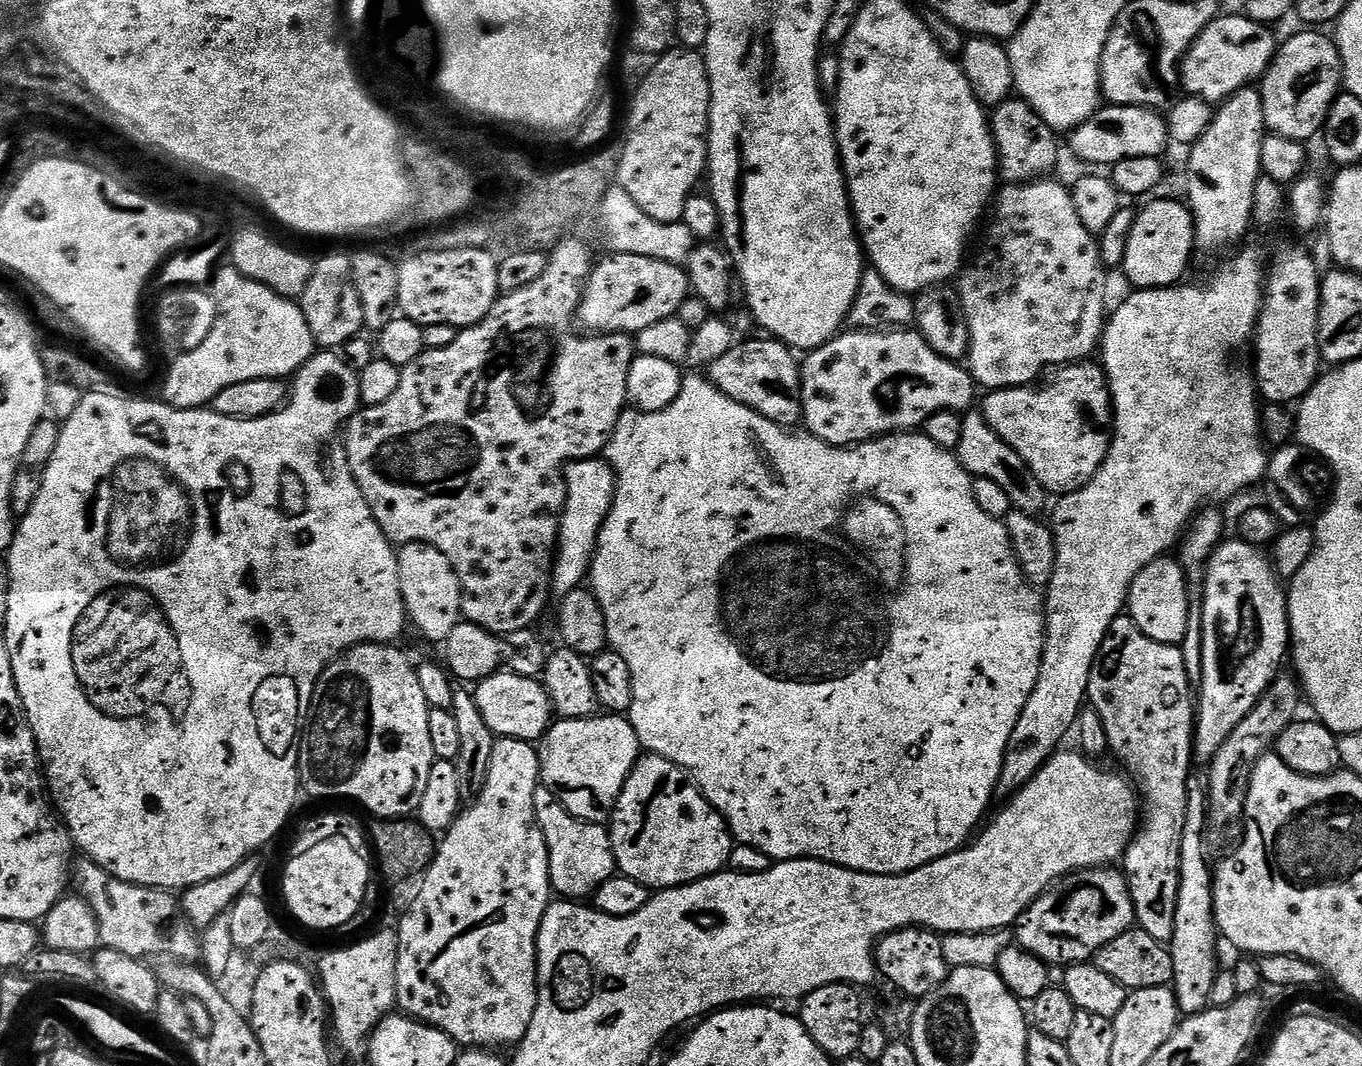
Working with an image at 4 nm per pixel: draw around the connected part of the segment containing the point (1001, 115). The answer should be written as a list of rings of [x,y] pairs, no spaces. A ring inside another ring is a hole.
[[[1013,98],[991,109],[990,127],[996,142],[998,176],[1004,184],[1033,184],[1053,175],[1060,160],[1057,133],[1036,113],[1026,101]]]

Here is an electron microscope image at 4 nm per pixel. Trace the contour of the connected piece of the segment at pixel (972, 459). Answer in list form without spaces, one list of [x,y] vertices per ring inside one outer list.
[[[972,410],[964,416],[962,422],[962,439],[959,440],[958,446],[954,449],[960,465],[975,478],[990,478],[990,482],[995,482],[997,486],[1002,486],[1006,494],[1010,494],[1010,502],[1013,509],[1025,512],[1031,516],[1040,516],[1043,513],[1044,503],[1050,500],[1049,493],[1045,492],[1044,487],[1034,478],[1034,474],[1022,462],[1019,454],[989,426],[984,417],[983,411]]]

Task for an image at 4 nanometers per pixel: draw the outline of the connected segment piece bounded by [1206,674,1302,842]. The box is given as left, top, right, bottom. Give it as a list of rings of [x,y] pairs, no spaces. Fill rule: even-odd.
[[[1281,674],[1277,676],[1268,691],[1256,703],[1254,710],[1238,722],[1234,734],[1226,738],[1222,750],[1214,754],[1207,773],[1206,783],[1208,785],[1208,827],[1214,833],[1225,836],[1226,839],[1236,842],[1241,839],[1242,825],[1244,823],[1244,806],[1248,783],[1252,777],[1252,771],[1256,769],[1256,763],[1260,757],[1267,755],[1275,745],[1276,739],[1301,715],[1300,704],[1302,705],[1302,689],[1300,681],[1292,674]]]

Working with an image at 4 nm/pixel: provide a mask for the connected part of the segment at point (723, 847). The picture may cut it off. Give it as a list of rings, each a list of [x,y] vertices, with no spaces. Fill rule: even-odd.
[[[651,754],[641,755],[634,770],[630,770],[616,808],[612,811],[610,831],[617,869],[649,890],[681,888],[683,884],[692,884],[695,880],[704,880],[725,871],[729,867],[728,859],[734,847],[728,823],[692,783],[688,773],[674,762]]]

